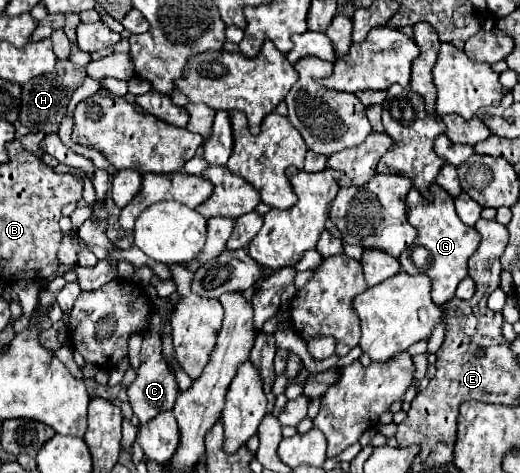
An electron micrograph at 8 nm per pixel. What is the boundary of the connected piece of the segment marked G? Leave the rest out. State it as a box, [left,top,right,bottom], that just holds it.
[400,184,480,306]

